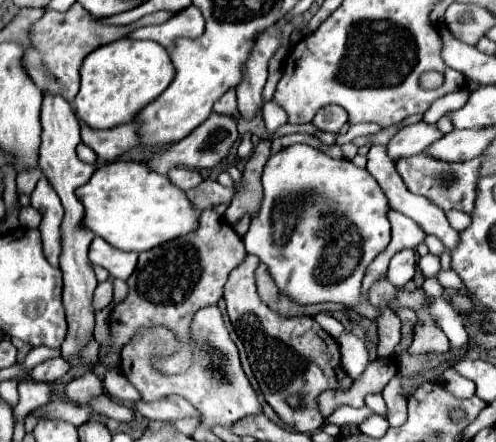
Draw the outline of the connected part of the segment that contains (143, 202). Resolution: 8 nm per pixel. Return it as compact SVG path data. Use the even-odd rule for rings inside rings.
M112 161L98 167L90 181L76 189L84 205L84 225L94 235L122 251L148 251L160 243L168 243L180 235L190 235L198 227L200 211L166 175L150 171L144 161Z

